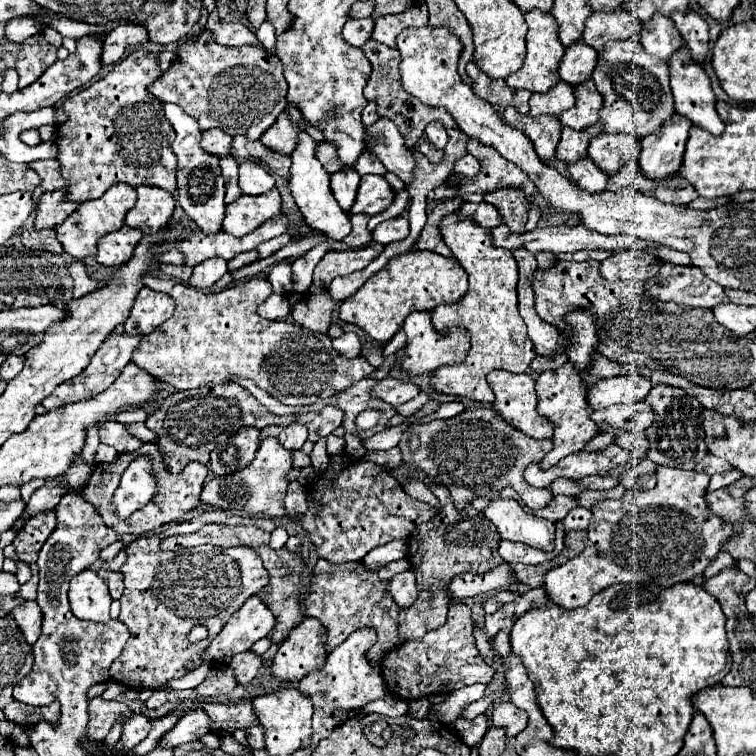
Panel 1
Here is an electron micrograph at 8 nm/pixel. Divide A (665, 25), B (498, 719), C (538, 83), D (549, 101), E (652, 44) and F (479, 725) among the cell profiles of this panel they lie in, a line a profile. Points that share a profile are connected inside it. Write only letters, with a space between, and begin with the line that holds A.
A E
B
C
D
F

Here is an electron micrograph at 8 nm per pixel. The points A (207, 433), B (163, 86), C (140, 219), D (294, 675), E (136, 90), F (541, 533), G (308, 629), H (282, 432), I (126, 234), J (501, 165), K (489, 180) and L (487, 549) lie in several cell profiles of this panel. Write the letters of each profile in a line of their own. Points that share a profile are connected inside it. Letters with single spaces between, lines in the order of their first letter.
A
B
C
D G
E
F
H
I
J K
L

